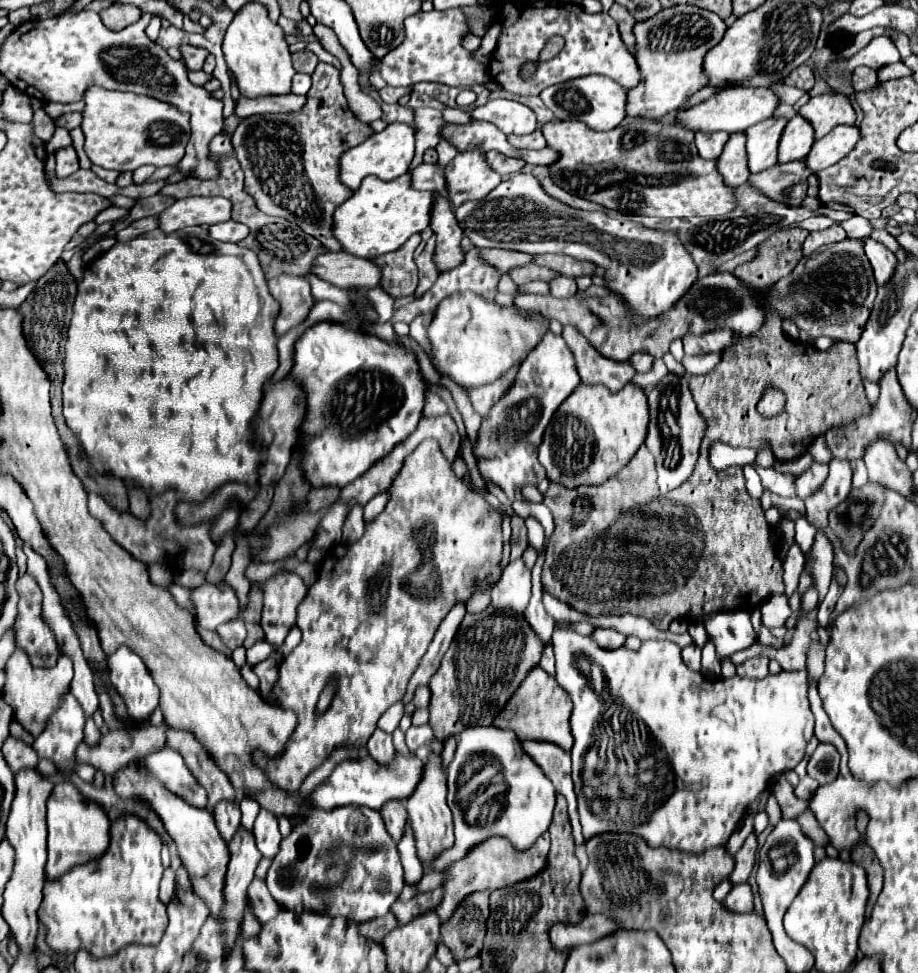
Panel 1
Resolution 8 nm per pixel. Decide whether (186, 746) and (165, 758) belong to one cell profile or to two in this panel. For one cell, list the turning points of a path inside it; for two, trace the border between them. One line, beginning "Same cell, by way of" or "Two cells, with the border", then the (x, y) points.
Two cells, with the border (166, 745), (181, 754), (191, 774), (207, 791), (207, 807)

